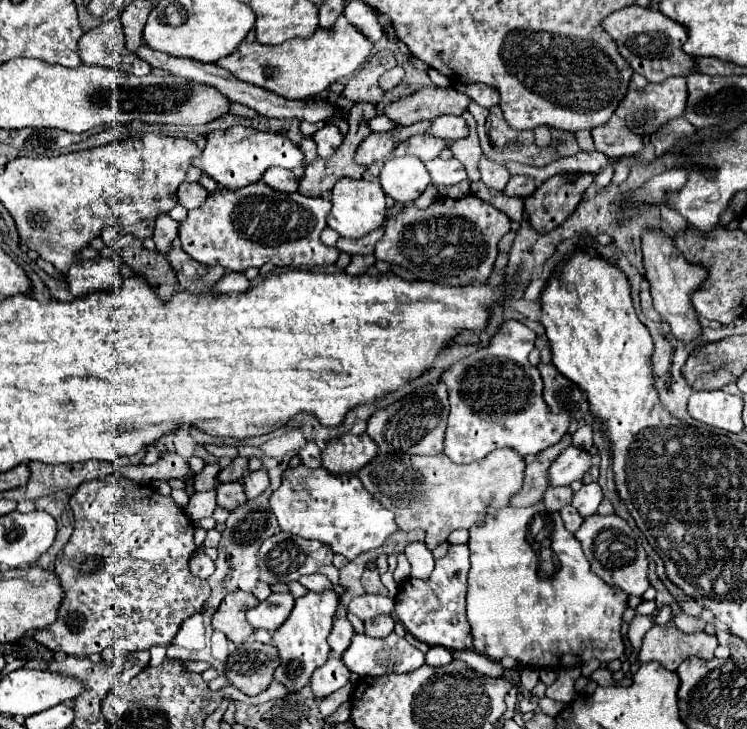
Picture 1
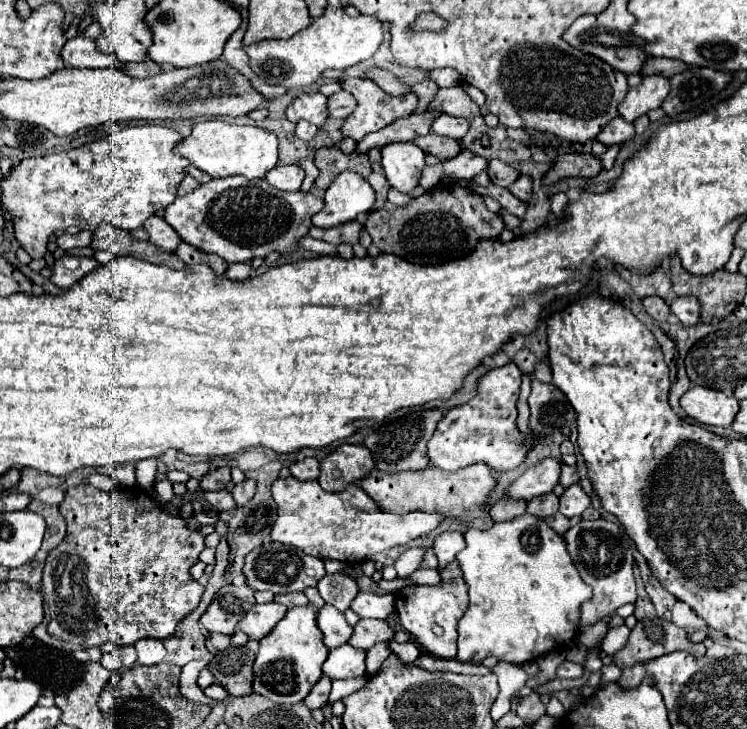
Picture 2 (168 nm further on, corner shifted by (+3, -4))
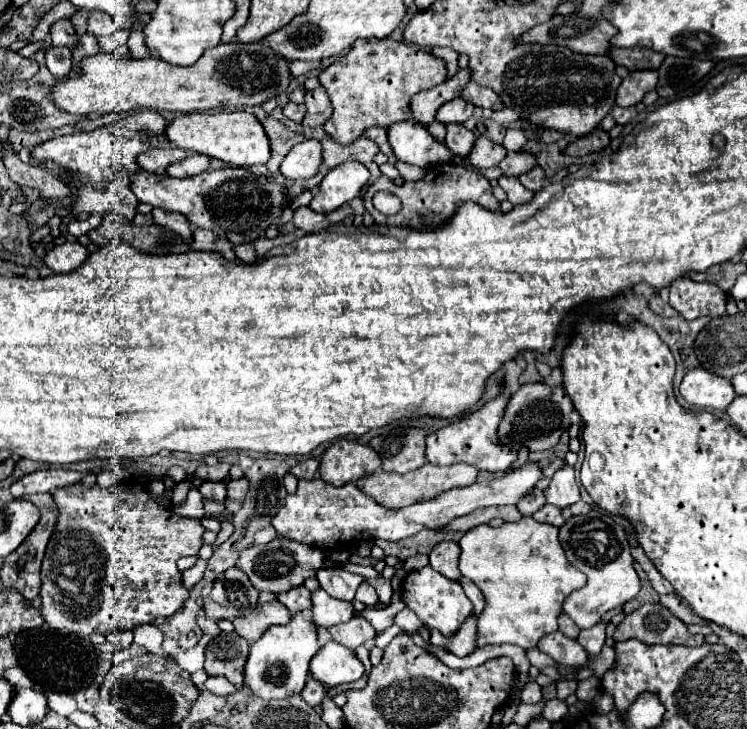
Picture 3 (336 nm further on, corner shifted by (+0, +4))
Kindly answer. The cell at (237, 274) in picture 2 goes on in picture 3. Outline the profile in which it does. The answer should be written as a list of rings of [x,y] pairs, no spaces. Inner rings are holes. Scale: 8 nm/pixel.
[[[244,243],[244,245],[236,245],[236,257],[244,263],[254,263],[256,253],[254,253],[254,245],[252,243]]]

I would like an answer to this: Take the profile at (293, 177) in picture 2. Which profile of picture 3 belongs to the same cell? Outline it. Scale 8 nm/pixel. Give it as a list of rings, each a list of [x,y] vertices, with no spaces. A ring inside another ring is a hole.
[[[306,139],[290,149],[280,165],[280,171],[288,179],[308,179],[320,171],[322,165],[322,145],[316,139]]]

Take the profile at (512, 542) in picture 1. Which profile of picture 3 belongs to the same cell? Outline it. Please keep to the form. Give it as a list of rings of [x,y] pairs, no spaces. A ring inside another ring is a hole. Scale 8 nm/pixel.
[[[522,517],[518,523],[504,523],[502,527],[490,527],[490,525],[478,525],[470,531],[466,531],[462,535],[462,539],[458,541],[462,553],[460,553],[460,571],[464,577],[468,577],[474,585],[478,585],[486,597],[486,609],[478,615],[478,639],[476,639],[476,647],[484,647],[484,645],[500,645],[500,643],[514,643],[514,645],[520,645],[522,649],[532,649],[538,645],[540,637],[546,635],[546,633],[552,633],[554,629],[558,629],[558,615],[562,613],[562,601],[566,597],[566,593],[572,593],[574,589],[586,585],[586,575],[578,569],[574,569],[568,561],[566,561],[566,555],[562,553],[562,547],[558,543],[558,529],[554,525],[542,525],[538,521],[534,521],[532,517]]]

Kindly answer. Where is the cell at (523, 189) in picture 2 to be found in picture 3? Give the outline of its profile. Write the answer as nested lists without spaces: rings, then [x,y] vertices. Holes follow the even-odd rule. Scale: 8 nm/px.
[[[534,167],[532,171],[522,173],[518,179],[520,179],[520,183],[522,183],[526,189],[530,189],[530,191],[538,191],[538,189],[542,189],[542,187],[544,187],[546,173],[544,173],[544,169],[542,169],[542,167]]]

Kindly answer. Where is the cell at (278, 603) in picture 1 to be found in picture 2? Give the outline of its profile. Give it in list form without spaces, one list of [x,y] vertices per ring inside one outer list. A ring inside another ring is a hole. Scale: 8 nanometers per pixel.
[[[275,601],[265,603],[265,605],[255,603],[249,609],[249,613],[239,621],[239,629],[245,631],[251,639],[261,639],[269,631],[273,631],[273,627],[285,617],[285,613],[287,613],[287,607]]]

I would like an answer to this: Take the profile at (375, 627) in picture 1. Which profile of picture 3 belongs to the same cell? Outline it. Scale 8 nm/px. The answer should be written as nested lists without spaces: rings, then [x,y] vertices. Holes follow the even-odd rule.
[[[360,615],[352,617],[352,621],[328,627],[328,633],[330,633],[332,641],[336,641],[348,649],[356,649],[356,647],[364,645],[364,641],[374,639],[374,635],[376,635],[374,627]]]

